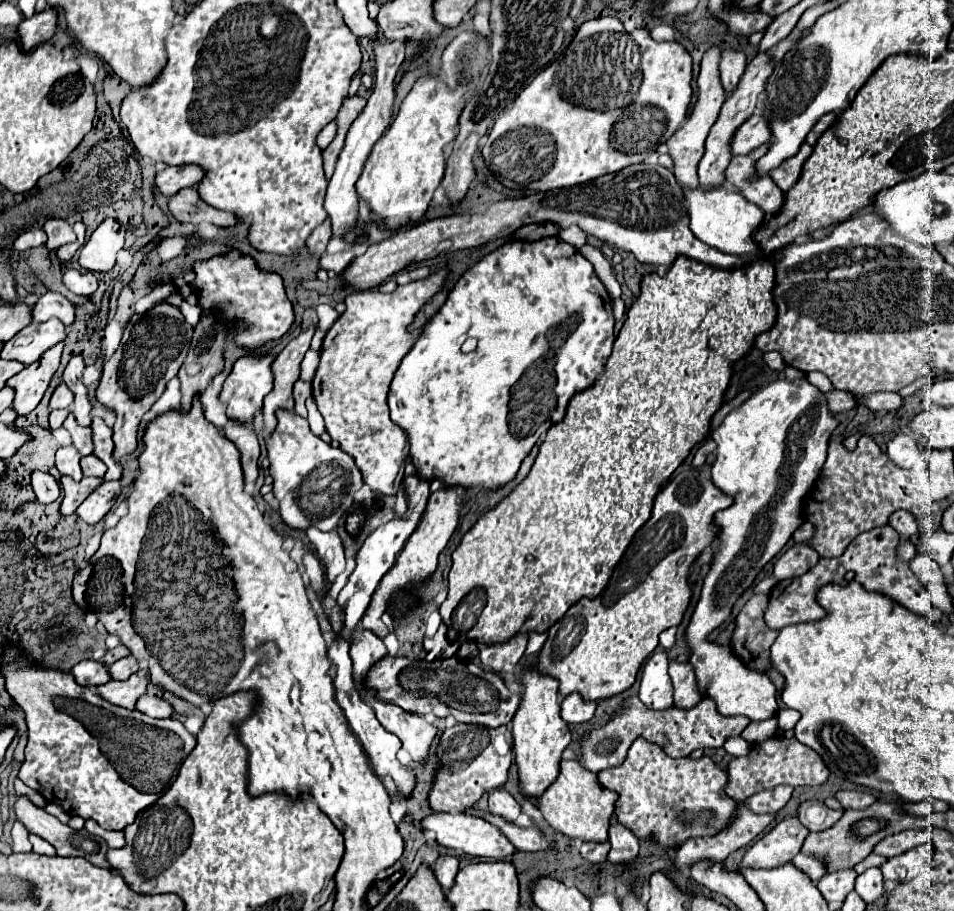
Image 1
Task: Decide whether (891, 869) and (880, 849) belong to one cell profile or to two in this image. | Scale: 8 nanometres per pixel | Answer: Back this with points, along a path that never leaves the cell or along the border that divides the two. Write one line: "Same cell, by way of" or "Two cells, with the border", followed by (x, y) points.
Two cells, with the border (886, 858), (898, 856), (929, 841)

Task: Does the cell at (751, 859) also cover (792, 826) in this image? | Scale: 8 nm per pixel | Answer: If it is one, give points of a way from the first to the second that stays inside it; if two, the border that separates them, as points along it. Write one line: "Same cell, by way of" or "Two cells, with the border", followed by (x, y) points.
Same cell, by way of (779, 847), (783, 826)

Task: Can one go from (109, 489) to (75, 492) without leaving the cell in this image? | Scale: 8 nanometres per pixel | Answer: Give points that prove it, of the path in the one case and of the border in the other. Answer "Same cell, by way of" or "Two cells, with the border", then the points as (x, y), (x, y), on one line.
Two cells, with the border (75, 514), (76, 509), (86, 500), (86, 497), (90, 496), (90, 493), (94, 492), (94, 489), (98, 488), (98, 485), (102, 484), (103, 480)

